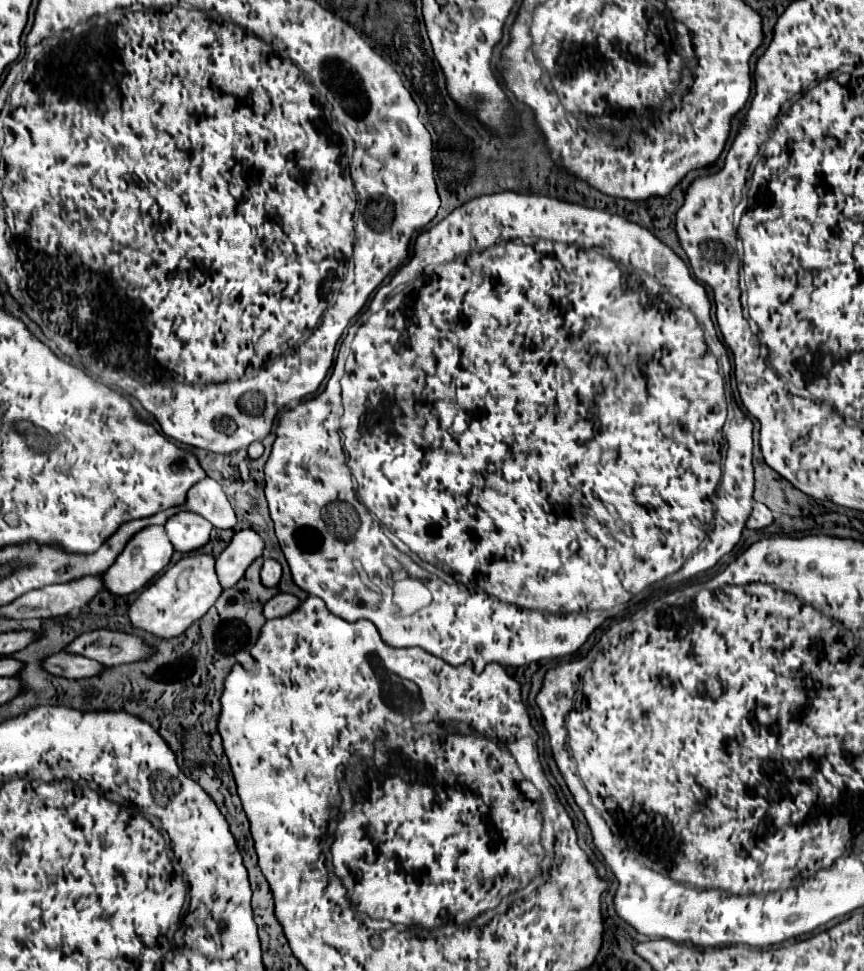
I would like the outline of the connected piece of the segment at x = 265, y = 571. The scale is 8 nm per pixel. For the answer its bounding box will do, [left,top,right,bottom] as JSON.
[260,560,282,586]

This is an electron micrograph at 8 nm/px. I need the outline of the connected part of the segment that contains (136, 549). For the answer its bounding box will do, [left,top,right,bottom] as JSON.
[104,526,174,596]

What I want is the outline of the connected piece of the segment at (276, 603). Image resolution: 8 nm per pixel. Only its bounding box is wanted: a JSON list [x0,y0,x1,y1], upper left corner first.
[264,592,298,618]

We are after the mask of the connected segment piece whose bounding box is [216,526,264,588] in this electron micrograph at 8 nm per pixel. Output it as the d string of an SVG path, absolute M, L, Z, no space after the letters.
M250 526L238 530L230 544L216 560L216 574L224 588L234 586L246 572L246 568L256 560L262 558L264 540L254 532Z

